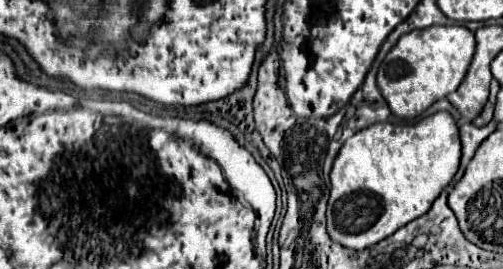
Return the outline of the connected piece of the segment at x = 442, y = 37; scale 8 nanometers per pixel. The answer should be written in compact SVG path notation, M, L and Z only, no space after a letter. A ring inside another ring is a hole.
M459 24L429 26L403 34L389 50L377 70L377 86L389 110L401 120L421 116L435 100L445 98L465 78L465 72L475 54L475 36Z

